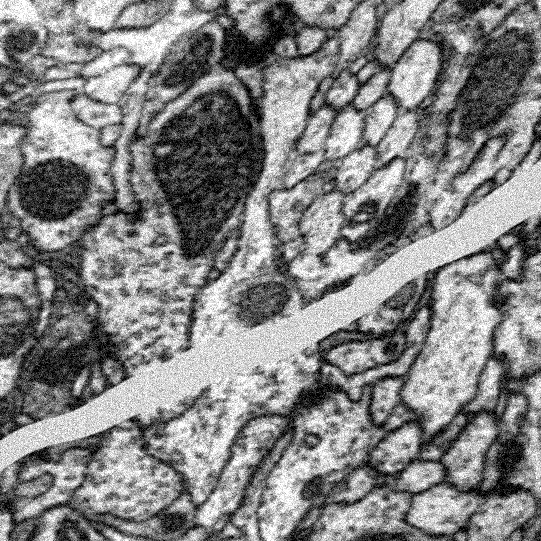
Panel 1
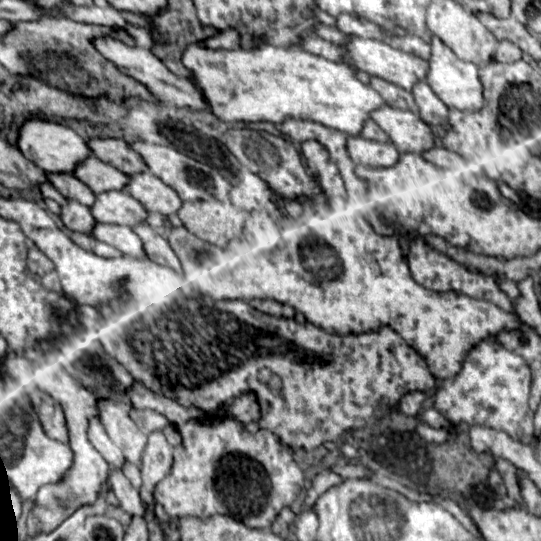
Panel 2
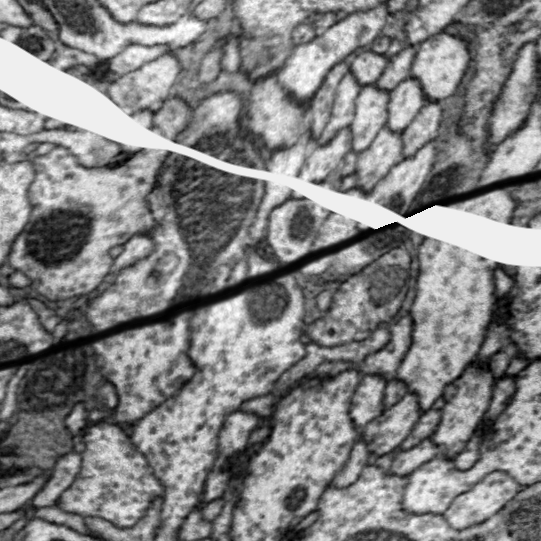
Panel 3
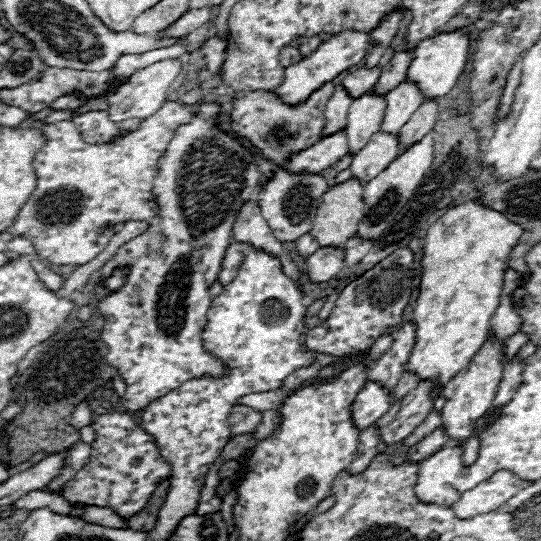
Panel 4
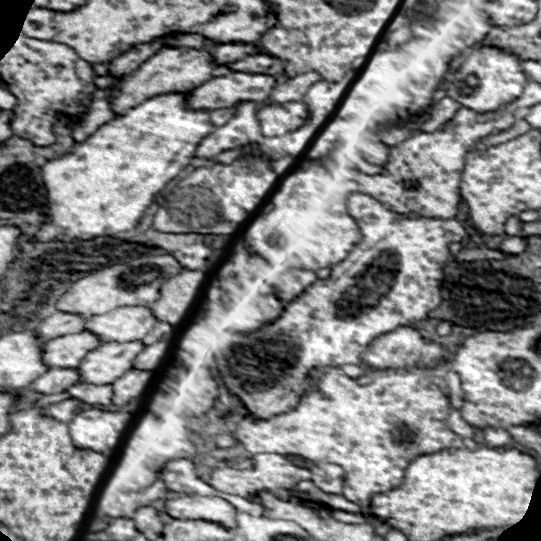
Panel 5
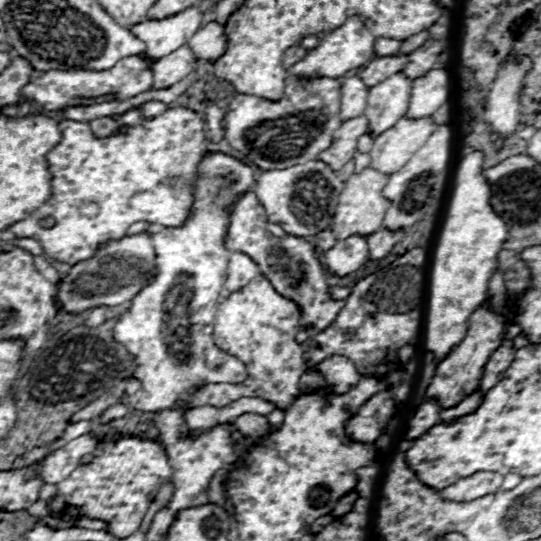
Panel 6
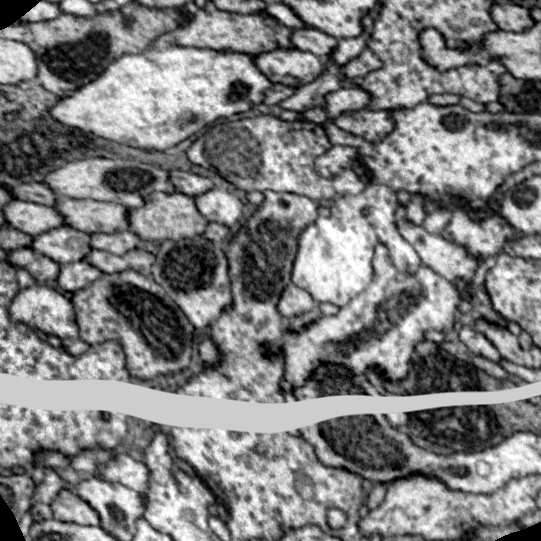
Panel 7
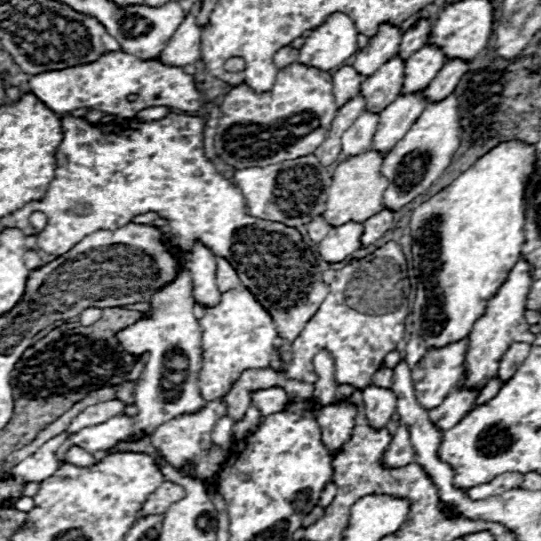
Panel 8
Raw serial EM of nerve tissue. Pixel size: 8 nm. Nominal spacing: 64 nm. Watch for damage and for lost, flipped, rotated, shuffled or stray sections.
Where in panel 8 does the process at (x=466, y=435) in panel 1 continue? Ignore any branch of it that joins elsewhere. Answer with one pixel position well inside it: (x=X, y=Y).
(x=505, y=324)

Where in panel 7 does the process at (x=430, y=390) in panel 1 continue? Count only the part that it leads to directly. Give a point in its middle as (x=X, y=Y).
(x=155, y=98)

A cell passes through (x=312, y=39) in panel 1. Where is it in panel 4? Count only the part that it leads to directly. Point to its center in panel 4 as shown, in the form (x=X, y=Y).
(x=308, y=46)

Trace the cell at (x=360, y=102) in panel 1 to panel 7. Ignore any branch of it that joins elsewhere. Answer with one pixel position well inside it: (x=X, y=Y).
(x=5, y=236)

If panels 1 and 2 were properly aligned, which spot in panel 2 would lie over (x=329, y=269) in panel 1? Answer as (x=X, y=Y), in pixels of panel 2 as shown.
(x=266, y=209)

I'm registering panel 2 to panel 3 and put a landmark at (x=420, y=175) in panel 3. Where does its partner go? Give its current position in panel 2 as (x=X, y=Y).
(x=153, y=147)

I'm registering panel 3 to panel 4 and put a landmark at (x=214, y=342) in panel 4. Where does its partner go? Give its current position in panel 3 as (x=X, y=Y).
(x=205, y=342)

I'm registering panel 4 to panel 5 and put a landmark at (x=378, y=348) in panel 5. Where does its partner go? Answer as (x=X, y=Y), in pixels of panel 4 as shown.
(x=129, y=261)

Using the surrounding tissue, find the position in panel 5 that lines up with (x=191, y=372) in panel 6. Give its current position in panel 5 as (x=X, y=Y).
(x=394, y=227)

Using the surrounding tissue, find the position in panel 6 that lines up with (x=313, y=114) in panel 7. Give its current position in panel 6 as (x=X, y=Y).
(x=399, y=381)

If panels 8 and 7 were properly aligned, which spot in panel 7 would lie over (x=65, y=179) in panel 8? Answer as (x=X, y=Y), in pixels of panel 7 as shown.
(x=287, y=516)

